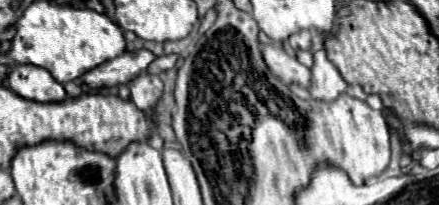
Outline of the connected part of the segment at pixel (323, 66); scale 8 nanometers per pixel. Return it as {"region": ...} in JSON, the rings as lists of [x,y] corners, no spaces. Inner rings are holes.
{"region":[[[317,34],[313,38],[313,52],[315,52],[315,62],[311,68],[311,98],[313,100],[323,100],[323,102],[331,102],[335,100],[339,94],[345,92],[347,82],[341,78],[339,70],[327,60],[325,50],[323,50],[323,36]]]}

